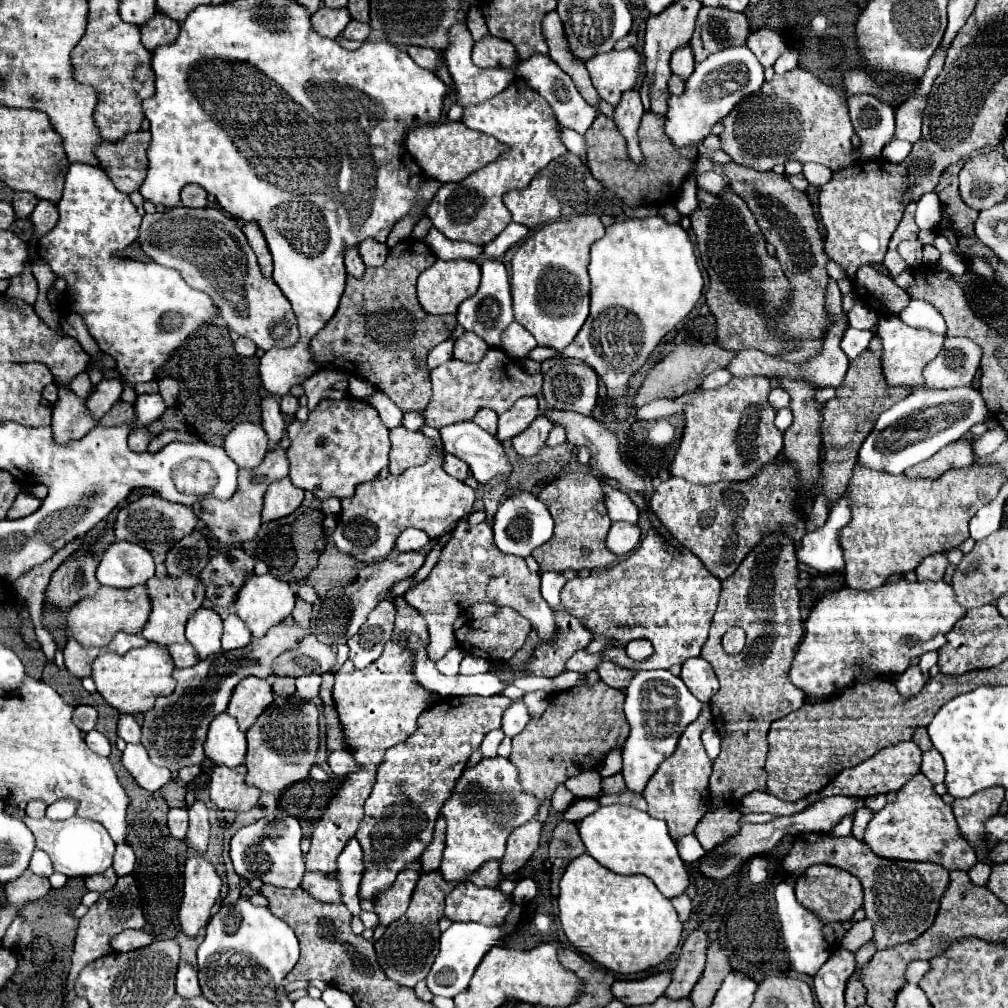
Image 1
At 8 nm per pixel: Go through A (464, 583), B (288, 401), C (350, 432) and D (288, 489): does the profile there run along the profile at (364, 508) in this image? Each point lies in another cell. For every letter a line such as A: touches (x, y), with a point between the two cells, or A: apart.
A: touches (456, 523)
B: apart
C: touches (358, 485)
D: apart

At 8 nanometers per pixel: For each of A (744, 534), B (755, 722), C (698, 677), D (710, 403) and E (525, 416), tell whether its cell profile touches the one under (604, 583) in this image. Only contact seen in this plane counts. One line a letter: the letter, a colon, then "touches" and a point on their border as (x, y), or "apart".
A: touches (705, 567)
B: touches (712, 618)
C: touches (689, 658)
D: apart
E: apart

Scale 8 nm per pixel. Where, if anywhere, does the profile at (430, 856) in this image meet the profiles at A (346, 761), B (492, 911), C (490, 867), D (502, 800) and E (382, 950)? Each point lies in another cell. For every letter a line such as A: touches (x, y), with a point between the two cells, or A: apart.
A: apart
B: apart
C: apart
D: touches (444, 840)
E: touches (430, 871)

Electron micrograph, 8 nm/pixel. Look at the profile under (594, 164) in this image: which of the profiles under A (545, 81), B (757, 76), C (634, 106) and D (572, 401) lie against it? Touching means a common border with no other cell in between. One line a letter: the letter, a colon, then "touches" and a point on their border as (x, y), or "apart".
A: touches (591, 124)
B: touches (670, 139)
C: touches (626, 141)
D: apart

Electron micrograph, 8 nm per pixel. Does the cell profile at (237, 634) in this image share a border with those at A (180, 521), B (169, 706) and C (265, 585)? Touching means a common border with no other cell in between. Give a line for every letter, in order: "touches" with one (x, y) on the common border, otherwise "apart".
A: apart
B: touches (237, 648)
C: touches (245, 624)

